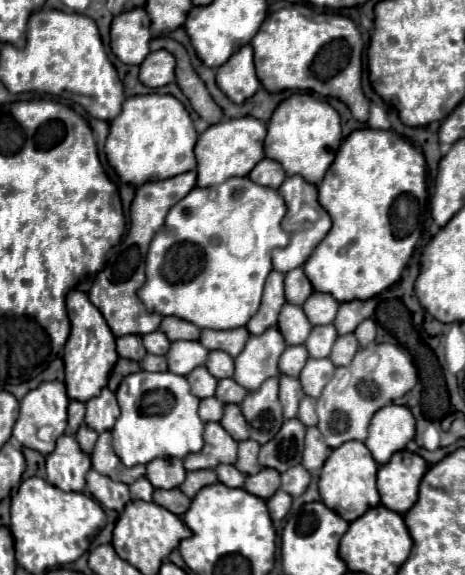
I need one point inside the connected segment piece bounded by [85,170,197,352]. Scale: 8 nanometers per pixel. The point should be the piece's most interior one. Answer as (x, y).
(114, 292)

